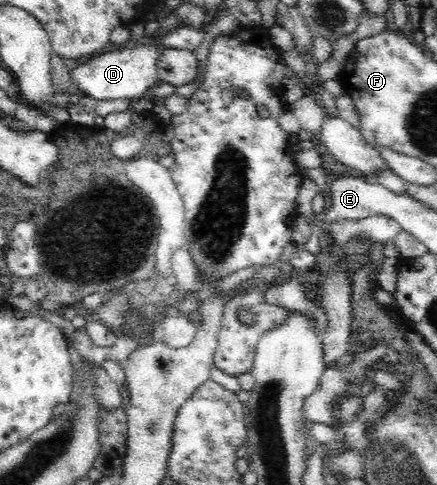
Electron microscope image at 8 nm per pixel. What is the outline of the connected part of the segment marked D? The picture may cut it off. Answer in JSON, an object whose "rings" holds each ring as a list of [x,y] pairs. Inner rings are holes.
{"rings":[[[180,25],[160,38],[155,36],[150,41],[140,41],[133,48],[125,46],[123,49],[114,48],[108,52],[104,51],[99,56],[92,57],[88,62],[71,70],[72,80],[74,80],[74,84],[78,86],[79,90],[83,90],[84,96],[96,100],[139,98],[144,96],[148,89],[160,82],[157,64],[160,62],[160,56],[166,48],[190,48],[193,51],[198,48],[198,44],[202,42],[203,38],[203,29],[194,30],[190,26]]]}

